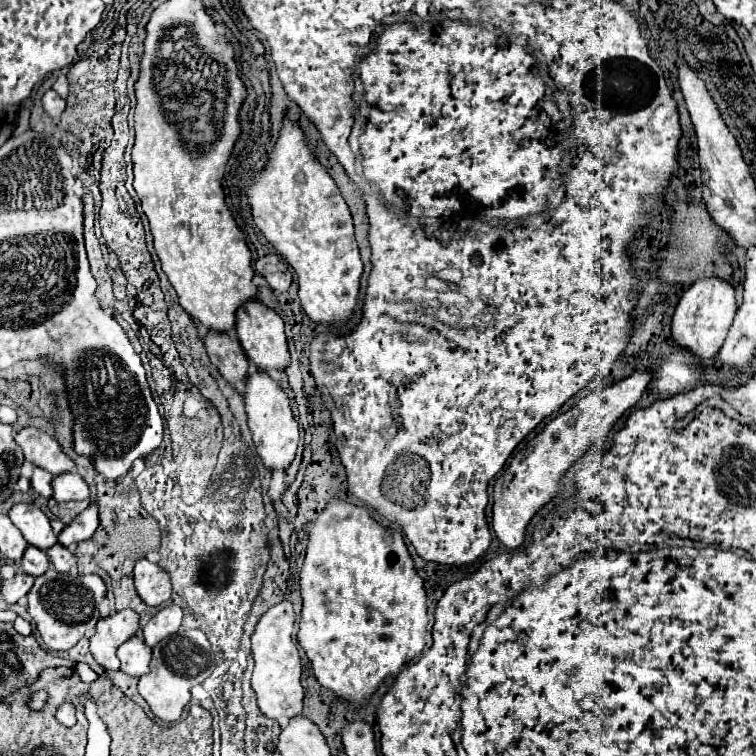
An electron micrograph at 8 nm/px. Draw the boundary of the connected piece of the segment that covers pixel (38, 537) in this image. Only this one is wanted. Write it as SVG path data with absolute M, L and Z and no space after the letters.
M26 502L16 504L8 512L8 516L18 526L18 530L28 540L28 544L48 550L50 546L54 546L58 542L58 536L52 532L48 516L34 504L26 504Z

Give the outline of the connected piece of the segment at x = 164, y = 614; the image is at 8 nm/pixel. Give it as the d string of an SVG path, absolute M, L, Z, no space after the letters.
M168 604L164 608L160 608L152 618L150 622L142 628L144 632L144 642L152 648L156 646L160 640L172 636L178 632L182 624L182 608L180 606L174 606L174 604Z

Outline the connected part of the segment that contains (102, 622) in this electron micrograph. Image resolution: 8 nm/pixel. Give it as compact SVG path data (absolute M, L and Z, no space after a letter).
M120 610L112 616L100 618L96 624L96 634L90 638L90 652L94 660L106 670L118 670L120 660L116 658L116 650L136 632L138 614L134 610Z

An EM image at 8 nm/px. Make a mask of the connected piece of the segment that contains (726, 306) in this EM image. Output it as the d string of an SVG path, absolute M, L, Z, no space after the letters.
M718 276L696 280L680 298L674 318L672 318L672 338L690 348L700 360L712 358L720 348L736 314L736 294L734 286Z

